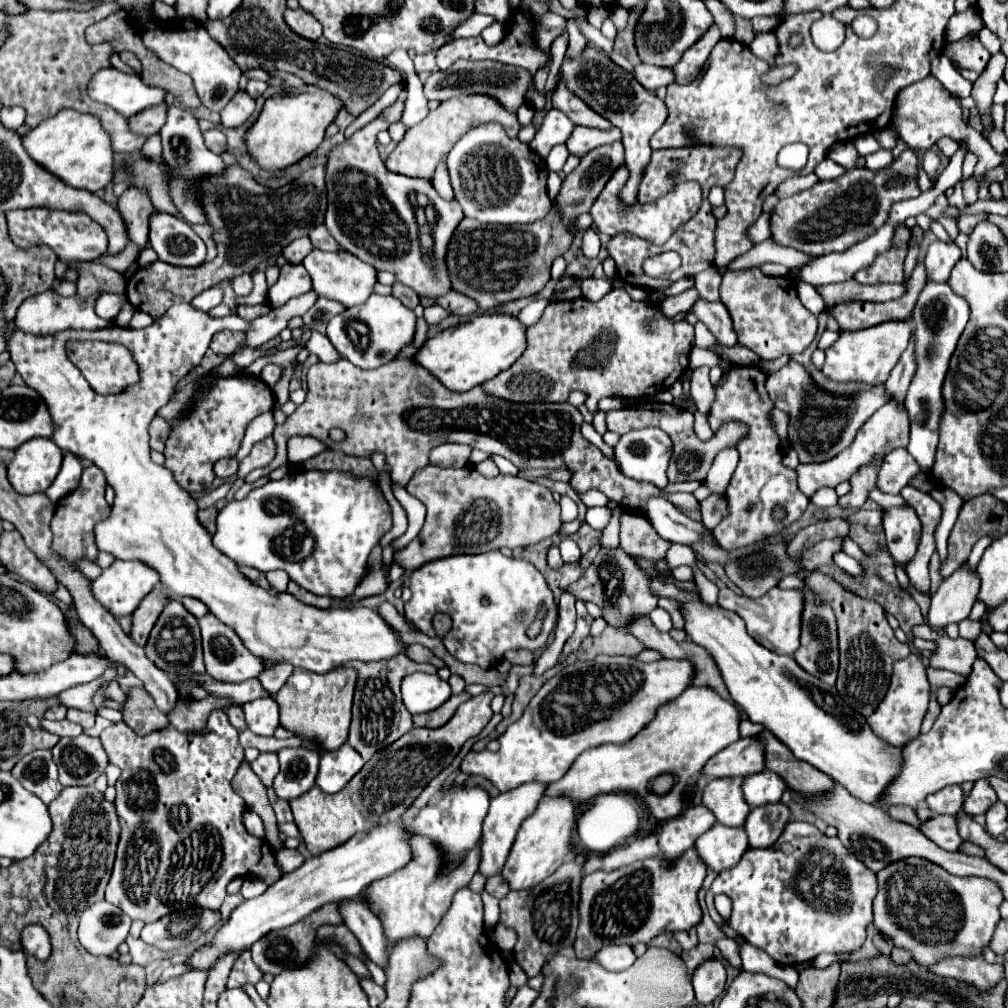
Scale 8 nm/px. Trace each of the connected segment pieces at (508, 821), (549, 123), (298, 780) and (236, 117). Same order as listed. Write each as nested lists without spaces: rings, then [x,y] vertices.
[[[522,784],[520,788],[502,792],[490,800],[490,810],[488,810],[488,814],[484,818],[484,826],[482,826],[482,862],[480,862],[480,870],[478,870],[484,878],[498,876],[502,872],[520,824],[536,810],[546,788],[548,788],[548,784]]]
[[[552,108],[546,112],[544,116],[544,124],[540,126],[540,130],[536,132],[534,140],[528,144],[540,158],[546,158],[548,152],[558,146],[558,144],[566,144],[568,136],[572,134],[574,124],[568,120],[568,116],[564,116],[564,112]]]
[[[302,744],[300,748],[284,748],[278,752],[280,772],[274,778],[274,792],[282,800],[292,800],[302,796],[314,786],[320,750],[312,744]]]
[[[238,92],[230,104],[220,112],[222,114],[222,126],[224,128],[238,128],[242,126],[254,112],[254,100],[248,96],[248,92]]]

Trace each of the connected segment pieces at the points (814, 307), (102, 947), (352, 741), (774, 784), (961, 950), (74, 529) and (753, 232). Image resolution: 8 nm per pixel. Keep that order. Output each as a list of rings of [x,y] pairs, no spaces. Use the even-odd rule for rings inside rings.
[[[798,284],[798,298],[802,300],[802,304],[814,314],[814,316],[818,316],[820,312],[824,312],[824,302],[822,302],[822,298],[820,298],[820,294],[816,292],[816,288],[814,286],[810,286],[810,284]]]
[[[106,900],[88,906],[80,916],[84,918],[86,926],[80,928],[78,940],[80,944],[94,956],[110,956],[116,948],[126,940],[130,918],[122,918],[124,912]]]
[[[406,654],[392,656],[378,662],[352,662],[344,664],[352,666],[358,672],[356,690],[354,690],[354,706],[352,706],[352,724],[350,724],[350,738],[348,744],[368,762],[380,748],[396,742],[404,732],[412,730],[412,716],[406,710],[402,696],[400,696],[400,682],[404,676],[412,672],[428,672],[434,674],[436,668],[432,664],[418,664],[412,662]]]
[[[764,770],[758,774],[752,774],[744,780],[744,796],[750,806],[762,806],[766,802],[778,802],[780,796],[788,790],[788,784],[784,778],[780,778],[772,770]]]
[[[908,858],[878,872],[874,926],[892,936],[898,948],[910,950],[922,966],[948,956],[982,956],[982,948],[990,944],[1000,920],[998,908],[1002,900],[1000,888],[992,880],[958,878],[928,860]]]
[[[88,466],[82,472],[82,480],[80,486],[66,494],[58,504],[56,504],[56,512],[52,518],[52,548],[66,558],[70,564],[74,564],[76,560],[88,558],[88,560],[96,560],[98,556],[98,548],[94,542],[94,526],[96,522],[100,522],[102,518],[106,518],[110,514],[110,506],[104,500],[104,490],[106,490],[106,478],[104,474],[96,468],[96,466]]]
[[[762,212],[755,222],[755,229],[748,230],[748,238],[750,238],[754,244],[770,237],[770,217],[770,214]]]

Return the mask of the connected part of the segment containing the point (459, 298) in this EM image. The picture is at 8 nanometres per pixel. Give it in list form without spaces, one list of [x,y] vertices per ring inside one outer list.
[[[450,290],[444,296],[440,296],[440,300],[424,300],[424,296],[420,296],[420,304],[424,308],[428,308],[428,306],[442,306],[450,314],[459,316],[469,316],[478,310],[478,306],[474,300],[468,298],[468,296],[464,296],[464,294],[454,292],[454,290]]]

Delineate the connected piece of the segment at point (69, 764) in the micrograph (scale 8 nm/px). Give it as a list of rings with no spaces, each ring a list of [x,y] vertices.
[[[86,734],[60,738],[52,748],[52,760],[56,760],[62,786],[90,786],[108,766],[100,740]]]

